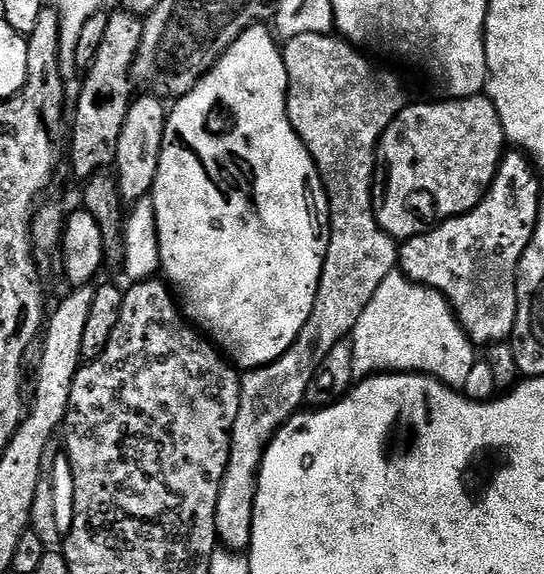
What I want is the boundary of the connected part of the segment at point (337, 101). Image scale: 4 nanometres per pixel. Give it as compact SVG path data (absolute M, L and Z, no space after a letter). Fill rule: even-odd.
M303 33L284 44L283 54L289 82L287 93L289 120L295 133L299 133L303 145L307 145L327 193L329 244L311 317L307 317L307 325L303 325L291 349L287 349L287 353L283 353L283 357L279 357L274 363L268 363L266 367L256 367L253 371L245 371L241 375L239 417L235 417L235 425L231 433L229 464L223 473L223 485L219 489L219 501L215 505L215 529L220 546L238 553L245 547L248 538L253 476L262 471L270 443L285 422L302 410L305 394L323 357L327 357L327 353L331 353L335 345L352 336L363 309L367 309L367 301L375 297L375 289L379 289L383 277L394 271L399 263L398 240L390 237L377 224L377 214L373 211L373 173L377 169L377 143L381 140L381 134L387 129L387 125L391 125L395 116L407 106L404 85L391 72L372 67L369 64L368 54L362 53L349 40L333 33L327 35Z

